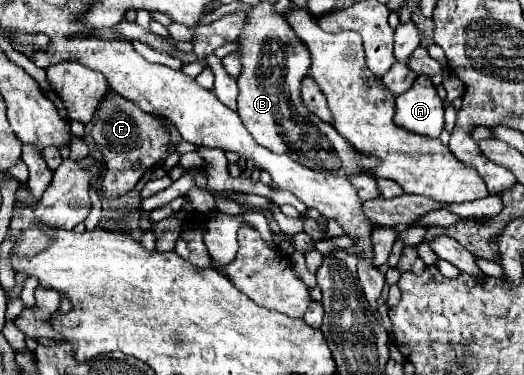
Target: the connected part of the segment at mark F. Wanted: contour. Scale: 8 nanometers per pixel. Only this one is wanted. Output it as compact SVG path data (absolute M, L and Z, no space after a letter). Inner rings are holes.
M111 92L99 108L99 116L91 128L91 136L99 144L105 162L101 182L105 196L119 196L133 190L139 178L145 174L145 170L149 170L151 166L155 166L159 160L165 158L165 150L169 144L169 132L161 128L157 116L145 114L133 102Z

